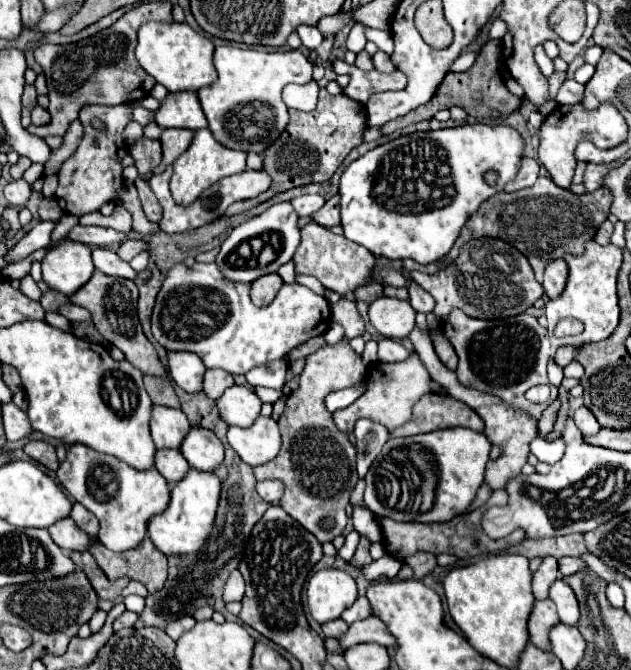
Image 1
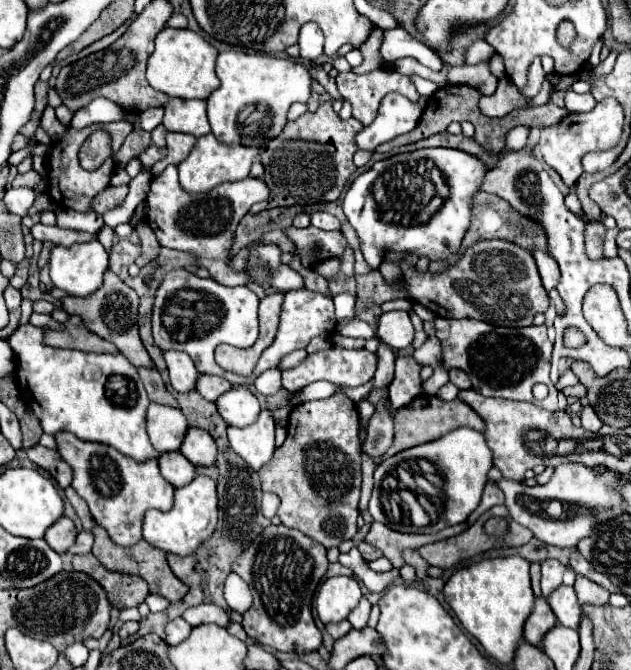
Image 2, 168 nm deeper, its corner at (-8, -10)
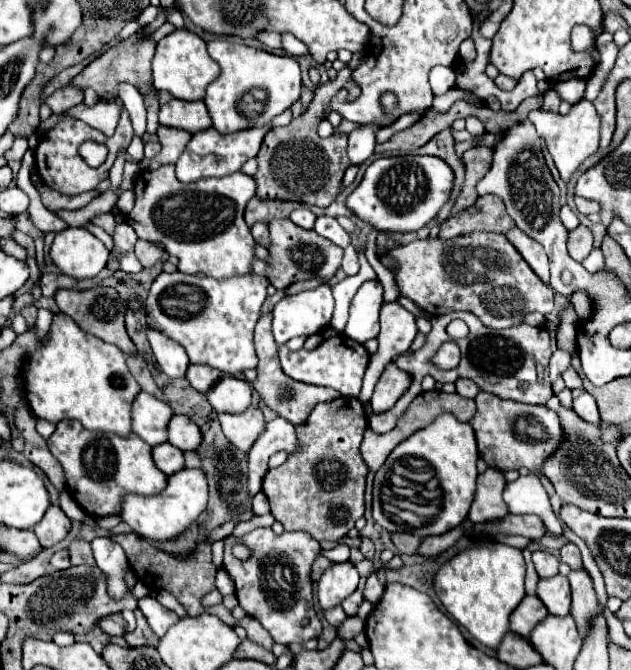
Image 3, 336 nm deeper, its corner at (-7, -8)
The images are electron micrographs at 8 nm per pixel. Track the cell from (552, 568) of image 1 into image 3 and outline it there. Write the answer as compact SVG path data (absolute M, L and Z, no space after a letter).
M547 550L533 552L533 564L535 564L535 570L541 578L551 578L559 572L559 558Z

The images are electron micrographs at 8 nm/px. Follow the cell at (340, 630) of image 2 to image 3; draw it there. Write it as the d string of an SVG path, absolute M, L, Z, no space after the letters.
M335 606L335 608L331 608L331 610L325 610L325 618L327 618L327 622L329 622L329 624L339 626L339 624L347 618L347 614L343 612L343 608L341 608L341 606Z

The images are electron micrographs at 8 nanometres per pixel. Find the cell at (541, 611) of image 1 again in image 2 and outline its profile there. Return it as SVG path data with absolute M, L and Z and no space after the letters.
M536 598L534 610L532 610L528 622L524 624L524 640L532 646L540 646L544 634L548 630L552 630L556 624L558 624L556 616L554 616L552 608L548 606L548 602L542 598Z

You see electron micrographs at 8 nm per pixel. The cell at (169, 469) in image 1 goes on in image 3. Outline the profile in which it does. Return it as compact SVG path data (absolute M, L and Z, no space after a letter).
M169 442L153 446L153 460L155 460L155 466L167 476L171 476L175 470L183 468L183 452L179 448L171 446Z

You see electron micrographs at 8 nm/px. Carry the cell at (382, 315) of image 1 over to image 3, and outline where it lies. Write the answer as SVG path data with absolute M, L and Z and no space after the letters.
M399 302L381 306L381 332L377 338L379 350L371 356L363 376L363 386L359 394L359 400L363 404L369 404L375 380L379 380L383 368L397 356L405 354L415 336L417 336L417 326L415 326L415 316L411 312L407 312Z

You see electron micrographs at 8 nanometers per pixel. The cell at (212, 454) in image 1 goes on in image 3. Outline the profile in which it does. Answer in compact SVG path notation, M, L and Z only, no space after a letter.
M173 414L171 420L167 422L167 434L169 434L169 442L173 446L177 446L179 450L195 450L199 446L199 428L181 414Z

